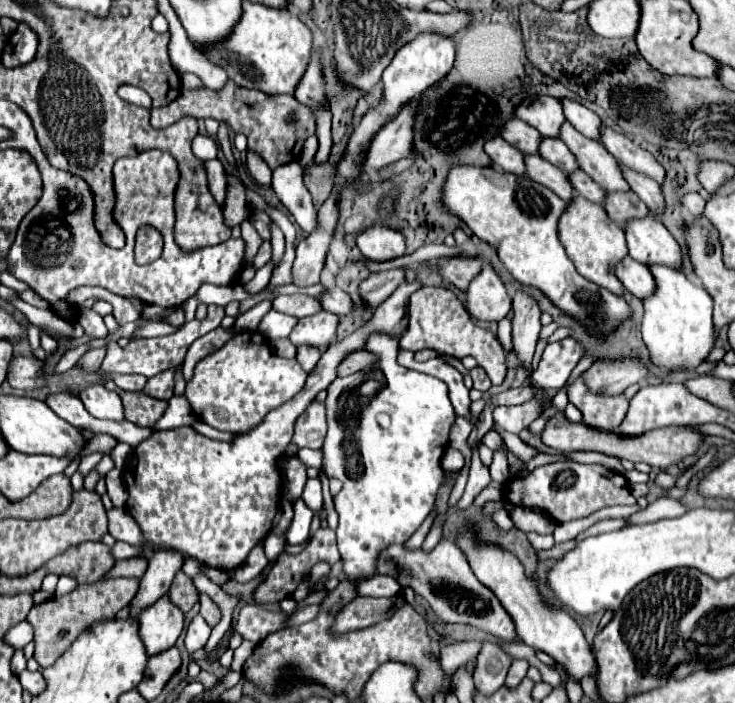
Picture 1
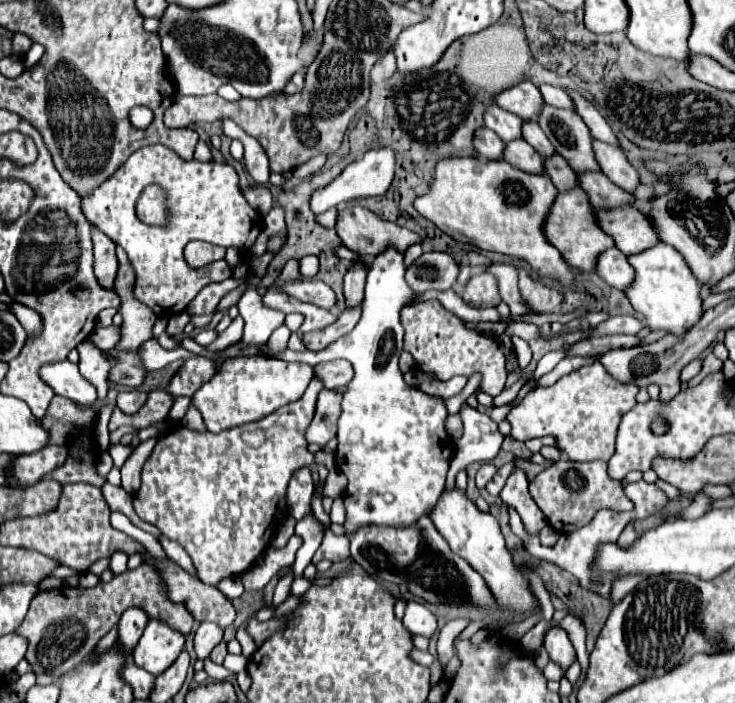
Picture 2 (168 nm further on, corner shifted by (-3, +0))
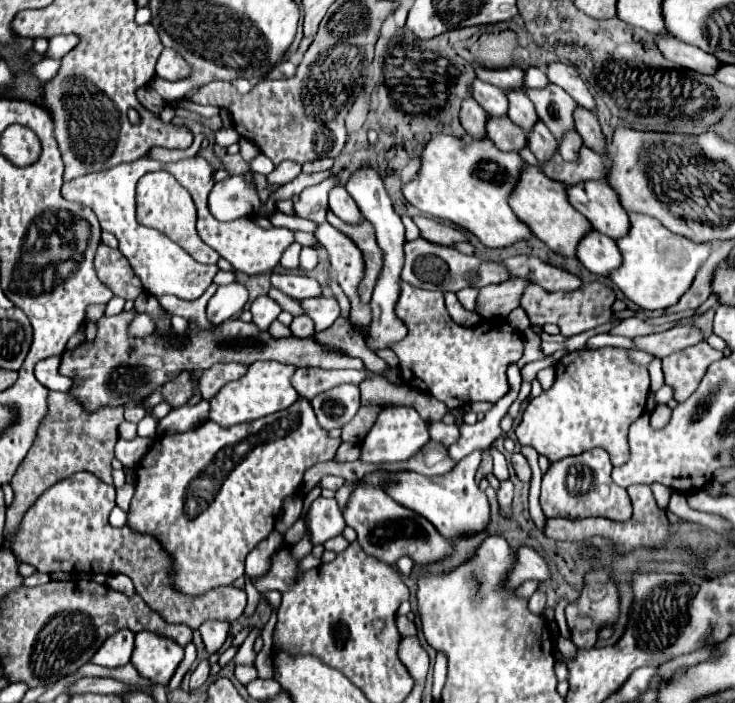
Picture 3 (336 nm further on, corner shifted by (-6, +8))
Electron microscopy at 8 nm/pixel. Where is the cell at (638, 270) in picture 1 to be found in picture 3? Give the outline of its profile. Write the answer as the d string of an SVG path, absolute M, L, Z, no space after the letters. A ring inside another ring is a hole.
M591 231L585 235L577 247L579 261L597 275L609 275L613 269L621 267L621 251L617 249L617 243L599 231Z

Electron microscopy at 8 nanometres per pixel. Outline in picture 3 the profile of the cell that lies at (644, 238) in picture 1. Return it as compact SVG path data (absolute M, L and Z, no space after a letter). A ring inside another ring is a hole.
M585 181L567 187L567 195L571 205L583 213L595 231L621 239L629 233L629 217L621 201L617 201L617 193L603 181Z

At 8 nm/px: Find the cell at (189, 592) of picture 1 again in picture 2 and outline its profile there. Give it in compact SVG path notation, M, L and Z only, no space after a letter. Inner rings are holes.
M140 565L134 571L124 571L110 583L100 583L90 589L60 587L54 591L40 591L30 603L26 619L16 629L18 635L28 639L26 661L30 663L32 673L46 673L52 679L58 679L64 673L72 671L76 665L90 657L96 643L120 621L122 613L130 607L142 609L148 619L162 623L166 621L182 635L188 635L194 625L194 619L190 613L186 613L186 609L182 609L182 605L170 605L170 601L158 593L158 581L154 581L150 565Z

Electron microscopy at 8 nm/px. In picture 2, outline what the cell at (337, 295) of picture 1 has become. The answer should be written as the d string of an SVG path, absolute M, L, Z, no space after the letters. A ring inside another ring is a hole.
M302 279L302 281L296 281L296 283L288 283L282 289L290 297L296 297L296 299L306 301L306 303L314 303L322 309L330 309L330 307L336 305L334 291L324 281L318 281L318 279L310 279L310 281Z

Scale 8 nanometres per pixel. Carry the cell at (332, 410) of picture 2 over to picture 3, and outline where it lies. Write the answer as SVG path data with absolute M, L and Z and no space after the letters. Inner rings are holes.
M351 383L337 385L329 391L315 395L311 405L315 409L319 425L325 431L341 429L359 411L359 387Z

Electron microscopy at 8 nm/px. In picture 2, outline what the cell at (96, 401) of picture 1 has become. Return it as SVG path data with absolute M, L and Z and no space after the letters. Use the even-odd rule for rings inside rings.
M58 361L44 365L40 369L42 381L52 387L56 395L62 395L78 405L94 405L96 403L96 389L90 381L86 381L76 363L70 361Z

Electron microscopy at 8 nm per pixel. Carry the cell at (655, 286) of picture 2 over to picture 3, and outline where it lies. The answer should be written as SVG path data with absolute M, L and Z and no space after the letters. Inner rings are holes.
M629 213L631 231L627 237L617 239L617 245L623 255L623 265L611 273L611 281L631 299L635 305L643 309L665 309L683 297L683 293L691 287L697 269L709 257L709 245L697 245L681 235L665 229L657 219Z

